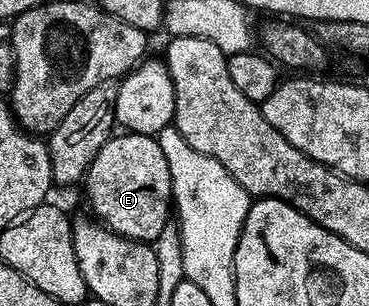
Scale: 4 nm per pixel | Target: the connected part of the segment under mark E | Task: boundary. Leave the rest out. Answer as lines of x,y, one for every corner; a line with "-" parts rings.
128,132
119,134
110,137
109,141
103,144
103,148
99,148
95,160
84,176
83,187
85,186
85,194
89,197
89,206
93,209
91,214
108,230
122,234
124,238
153,244
163,232
164,226
171,220
173,200
171,168
167,168
167,156
163,156
163,148
159,148
156,137

